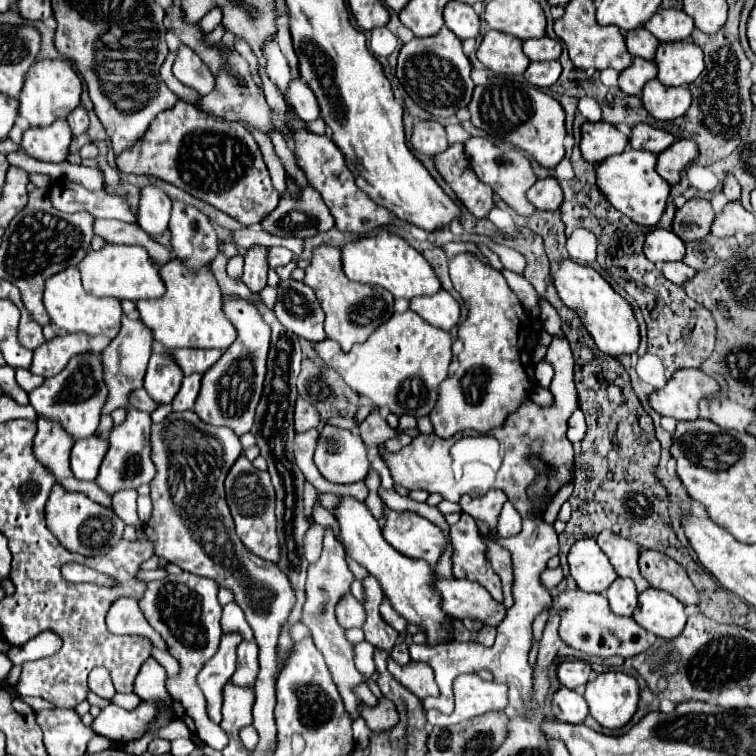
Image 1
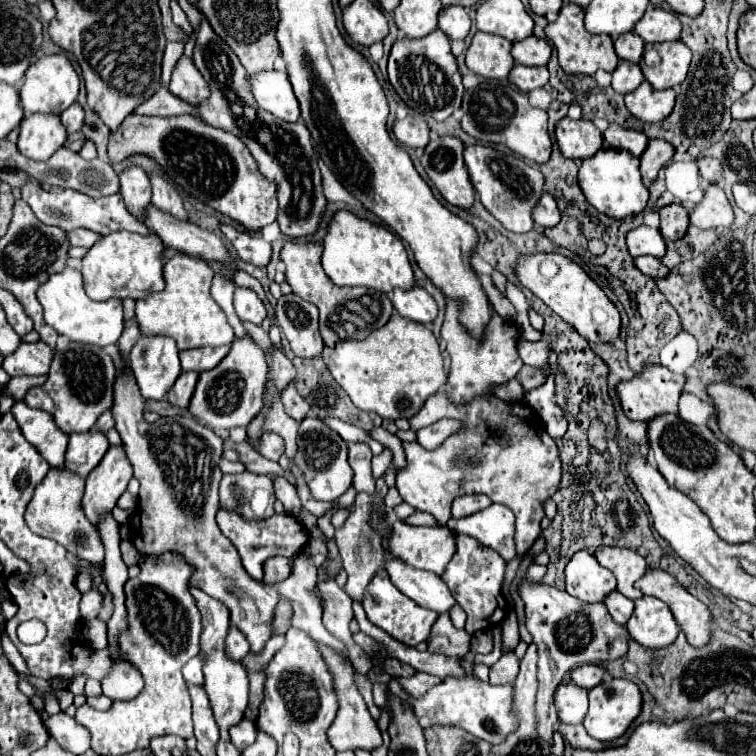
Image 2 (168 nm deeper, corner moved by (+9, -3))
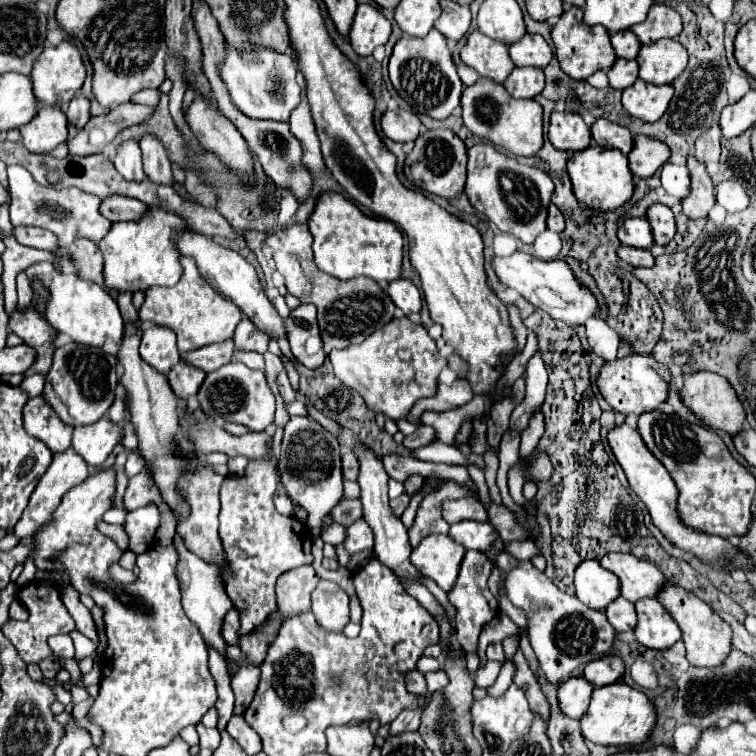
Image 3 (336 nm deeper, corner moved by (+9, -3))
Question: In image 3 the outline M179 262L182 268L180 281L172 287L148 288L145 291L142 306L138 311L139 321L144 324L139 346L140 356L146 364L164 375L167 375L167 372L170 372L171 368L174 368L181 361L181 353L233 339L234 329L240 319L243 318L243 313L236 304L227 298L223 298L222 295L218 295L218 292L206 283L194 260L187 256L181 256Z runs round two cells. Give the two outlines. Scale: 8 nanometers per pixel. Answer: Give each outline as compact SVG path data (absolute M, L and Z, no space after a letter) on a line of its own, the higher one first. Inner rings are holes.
M181 256L180 281L172 287L152 287L145 291L144 301L138 311L139 321L144 325L170 328L177 336L179 353L196 350L219 342L233 339L234 329L243 318L240 308L206 283L194 260Z
M157 325L143 326L139 353L146 364L164 375L181 361L175 332Z

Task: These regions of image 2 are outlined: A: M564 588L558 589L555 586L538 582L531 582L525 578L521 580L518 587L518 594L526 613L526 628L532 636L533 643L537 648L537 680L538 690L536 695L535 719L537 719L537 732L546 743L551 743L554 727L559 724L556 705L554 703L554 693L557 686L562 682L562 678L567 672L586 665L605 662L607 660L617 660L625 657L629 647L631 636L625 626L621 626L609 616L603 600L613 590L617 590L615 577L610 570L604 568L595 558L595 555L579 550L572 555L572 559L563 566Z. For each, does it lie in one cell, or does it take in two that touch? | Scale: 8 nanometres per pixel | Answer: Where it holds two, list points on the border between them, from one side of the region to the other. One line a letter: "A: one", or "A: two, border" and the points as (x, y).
A: two, border (564, 587), (569, 593), (583, 601), (602, 602)

